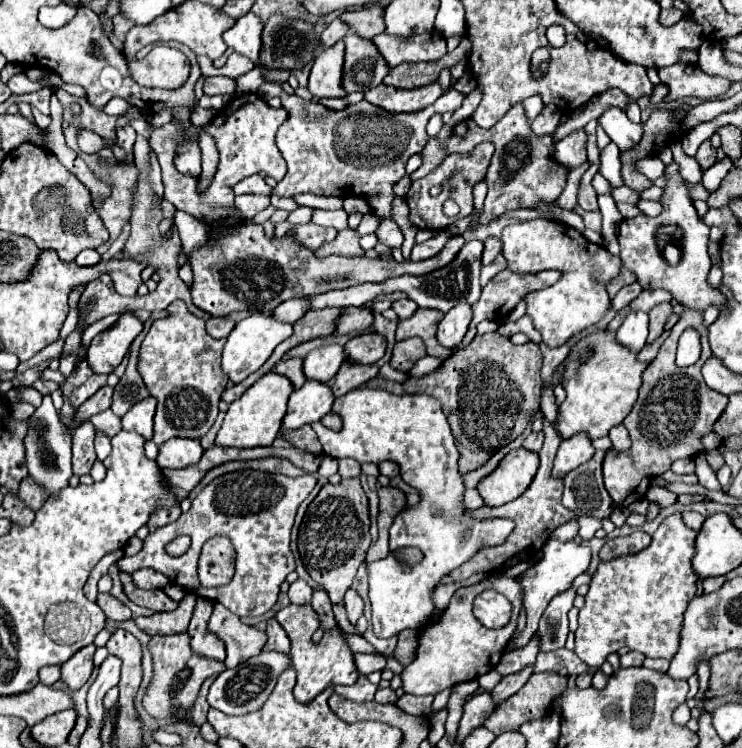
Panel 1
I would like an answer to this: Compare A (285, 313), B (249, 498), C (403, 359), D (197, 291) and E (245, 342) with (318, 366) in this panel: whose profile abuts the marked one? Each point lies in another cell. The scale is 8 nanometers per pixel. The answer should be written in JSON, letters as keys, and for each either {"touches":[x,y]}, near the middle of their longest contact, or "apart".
{"A":"apart","B":"apart","C":"apart","D":"apart","E":"apart"}

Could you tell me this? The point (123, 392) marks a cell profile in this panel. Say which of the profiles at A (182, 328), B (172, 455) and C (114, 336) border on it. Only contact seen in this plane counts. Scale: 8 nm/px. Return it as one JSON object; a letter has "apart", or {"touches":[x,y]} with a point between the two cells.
{"A":{"touches":[137,359]},"B":"apart","C":{"touches":[136,338]}}

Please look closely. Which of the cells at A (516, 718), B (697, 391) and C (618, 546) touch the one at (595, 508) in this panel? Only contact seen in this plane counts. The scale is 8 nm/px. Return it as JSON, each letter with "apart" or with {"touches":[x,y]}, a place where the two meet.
{"A":"apart","B":{"touches":[603,482]},"C":"apart"}

